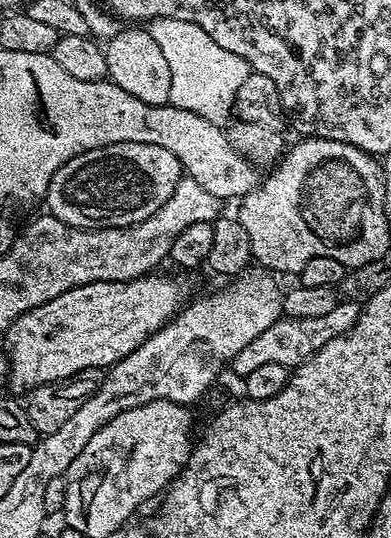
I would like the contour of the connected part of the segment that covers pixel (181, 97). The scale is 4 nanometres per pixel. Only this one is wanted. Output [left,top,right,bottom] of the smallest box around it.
[147,17,251,126]

